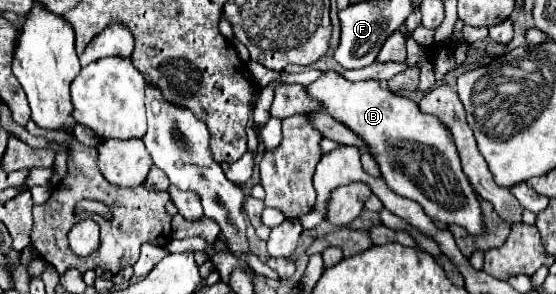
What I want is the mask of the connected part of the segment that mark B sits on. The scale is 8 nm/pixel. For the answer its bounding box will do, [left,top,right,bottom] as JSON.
[306,70,484,236]

